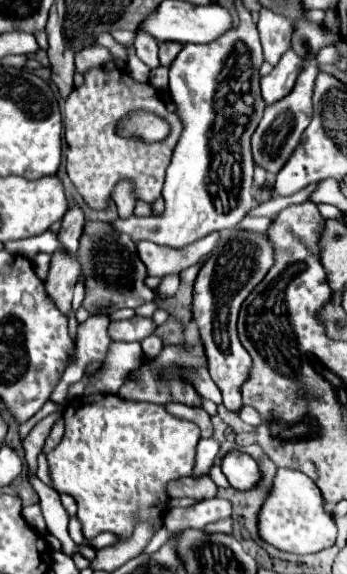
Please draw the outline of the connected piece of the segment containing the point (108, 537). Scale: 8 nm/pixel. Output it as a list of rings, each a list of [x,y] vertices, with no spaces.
[[[100,533],[96,539],[92,539],[92,541],[88,541],[88,545],[92,545],[94,549],[102,549],[102,547],[110,547],[110,545],[116,545],[120,539],[116,537],[116,535],[112,535],[112,533]]]

